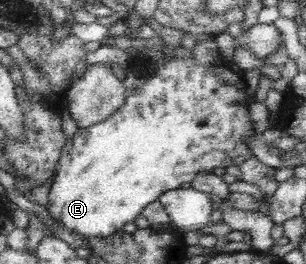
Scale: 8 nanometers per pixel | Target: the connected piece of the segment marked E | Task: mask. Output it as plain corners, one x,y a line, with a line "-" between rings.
165,50
166,55
161,57
161,61
156,66
152,65
144,53
139,56
135,56
130,60
129,70
142,77
145,81
141,87
137,89
128,89
126,100
123,102
121,108
117,112
111,114
105,121
100,121
98,124
90,125
86,128
80,128
70,138
66,139
66,144
63,146
61,157
58,161
58,167
55,173
55,179
51,183
51,189
48,195
49,213
71,233
75,235
87,235
87,237
107,237
112,233
117,233
123,229
126,223
131,223
135,218
140,215
141,210
152,201
157,201
159,195
163,191
169,189
177,189
182,183
192,183
195,179
195,175
199,173
206,173
215,169
215,167
227,168
230,165
241,165
245,163
249,157
251,157
251,149
247,146
245,139
249,137
259,137
261,135
255,134
253,123
251,122
251,115
249,114
250,99
246,93
243,93
244,89
240,89
238,85
228,85
223,77
217,76
213,72
214,64
207,62
206,64
195,63
192,52
188,62
183,62
177,56
173,56
173,53

